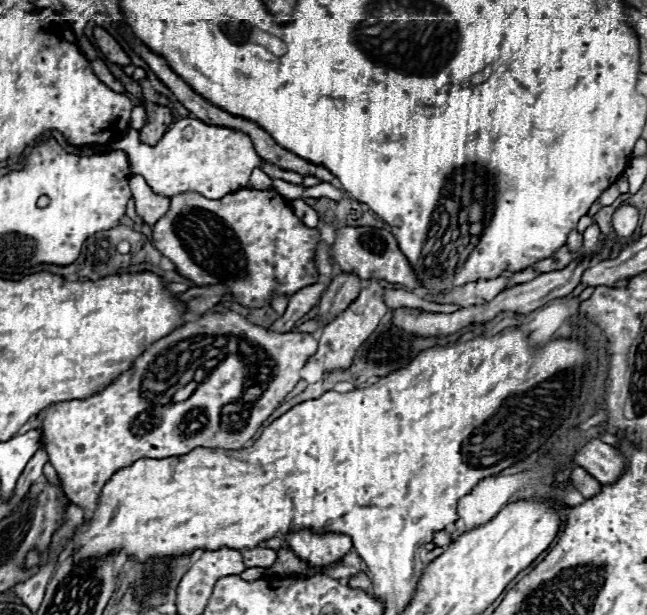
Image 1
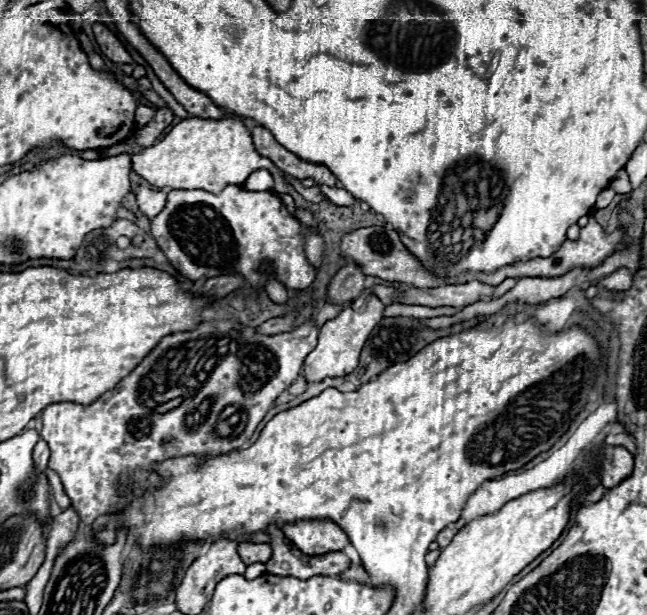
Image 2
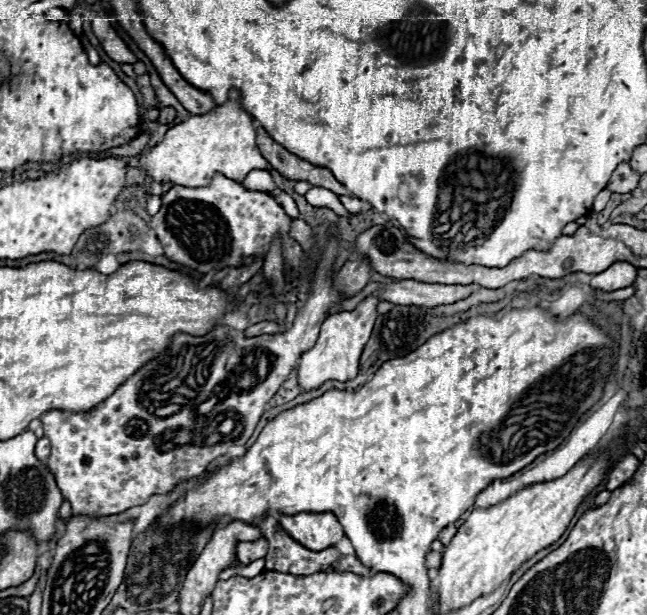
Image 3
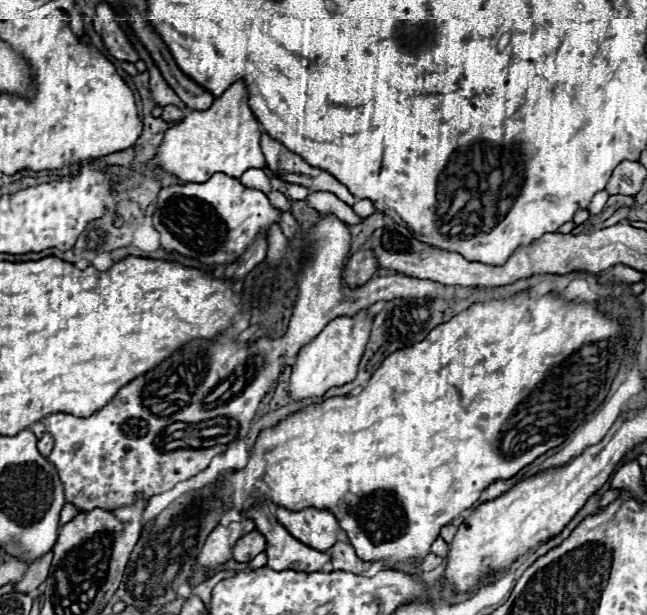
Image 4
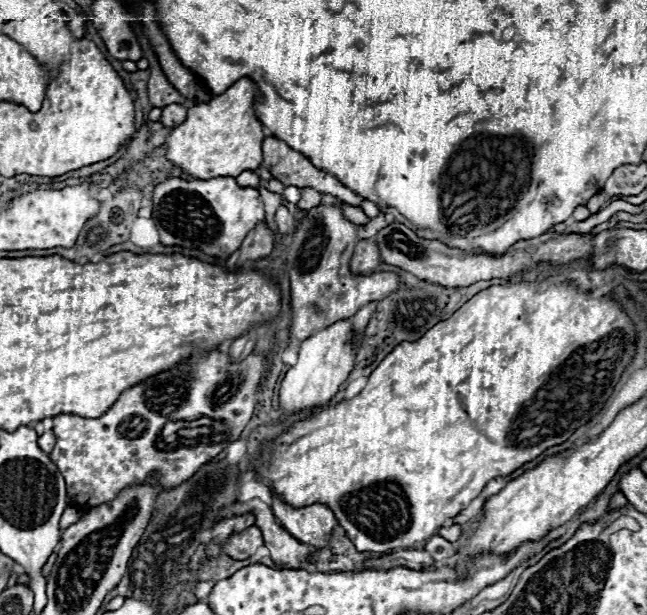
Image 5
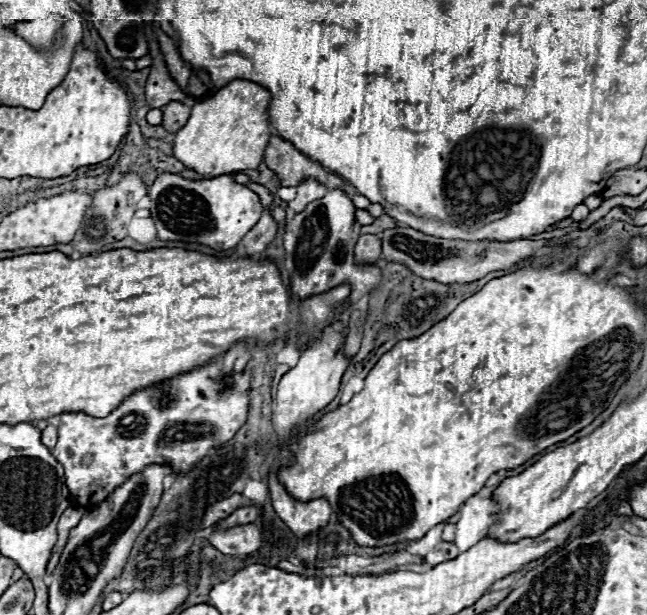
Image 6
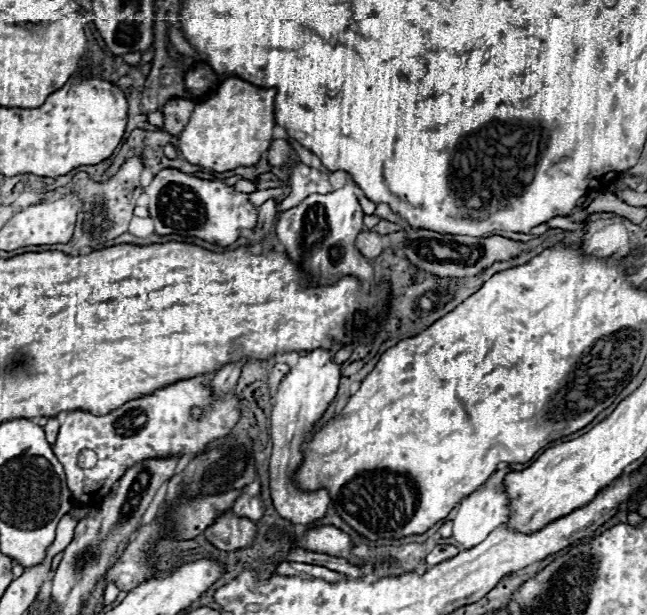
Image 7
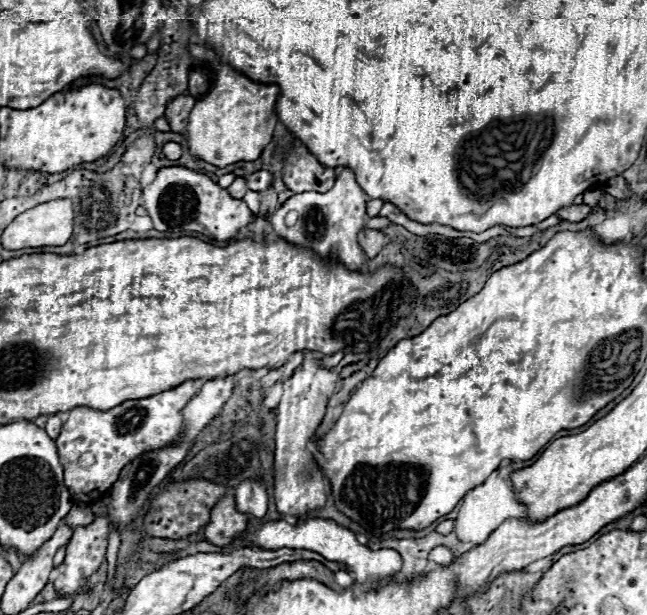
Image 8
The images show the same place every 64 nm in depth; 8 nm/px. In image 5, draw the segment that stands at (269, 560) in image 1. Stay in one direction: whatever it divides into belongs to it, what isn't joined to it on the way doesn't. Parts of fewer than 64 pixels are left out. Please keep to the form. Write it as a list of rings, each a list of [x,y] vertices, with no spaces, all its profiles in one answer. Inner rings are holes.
[[[250,526],[240,534],[232,534],[232,538],[224,542],[224,552],[234,560],[246,560],[254,556],[260,546],[264,546],[262,532],[256,526]]]

